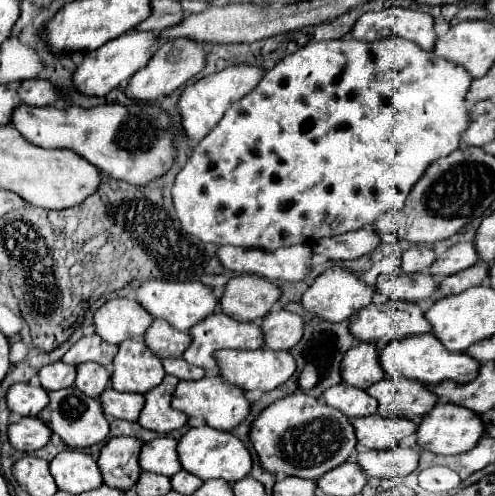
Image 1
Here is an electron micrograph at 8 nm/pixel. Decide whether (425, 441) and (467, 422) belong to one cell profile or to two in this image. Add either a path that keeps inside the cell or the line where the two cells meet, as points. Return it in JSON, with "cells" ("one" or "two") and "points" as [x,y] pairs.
{"cells":"one","points":[[431,427]]}

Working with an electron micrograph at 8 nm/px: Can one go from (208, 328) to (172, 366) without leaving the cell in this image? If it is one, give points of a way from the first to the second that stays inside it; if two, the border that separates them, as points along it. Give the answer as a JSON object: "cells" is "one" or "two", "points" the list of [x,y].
{"cells":"two","points":[[182,358],[185,359],[185,361],[188,361],[191,365],[201,367],[201,369],[204,369],[205,371]]}

